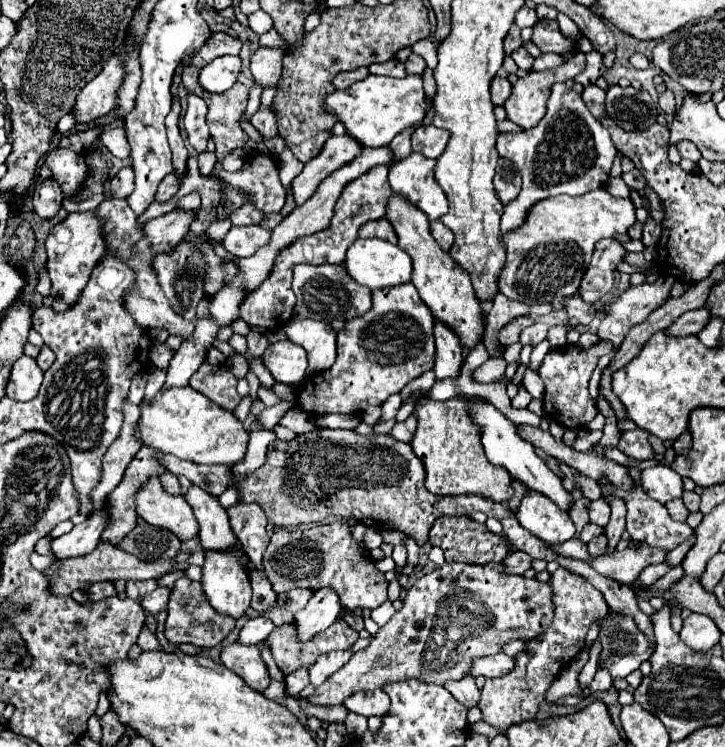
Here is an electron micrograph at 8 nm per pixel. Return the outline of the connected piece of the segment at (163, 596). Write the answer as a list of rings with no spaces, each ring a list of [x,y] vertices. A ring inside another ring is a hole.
[[[158,587],[156,591],[148,593],[148,595],[142,599],[142,607],[144,607],[148,613],[152,613],[152,615],[160,613],[160,611],[166,609],[166,605],[168,605],[168,593],[170,593],[168,587]]]

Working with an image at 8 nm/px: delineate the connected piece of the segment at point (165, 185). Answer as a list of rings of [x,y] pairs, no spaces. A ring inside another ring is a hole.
[[[170,173],[168,177],[162,179],[162,183],[158,185],[158,193],[156,193],[156,201],[168,201],[176,191],[180,189],[180,179],[176,177],[176,173]]]

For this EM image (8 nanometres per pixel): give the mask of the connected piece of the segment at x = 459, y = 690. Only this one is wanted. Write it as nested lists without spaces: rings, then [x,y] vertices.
[[[468,675],[468,677],[460,679],[460,681],[448,681],[444,687],[468,709],[476,707],[478,701],[480,701],[480,689],[478,689],[476,679],[472,675]]]

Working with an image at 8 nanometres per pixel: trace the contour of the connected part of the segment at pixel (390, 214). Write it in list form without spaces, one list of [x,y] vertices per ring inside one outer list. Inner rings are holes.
[[[392,195],[388,201],[386,209],[386,219],[394,225],[396,235],[398,235],[398,247],[404,249],[412,257],[414,273],[412,273],[412,283],[418,289],[422,301],[430,307],[432,315],[448,325],[456,335],[460,335],[462,347],[472,351],[478,343],[484,339],[486,331],[486,315],[480,307],[480,301],[476,301],[476,293],[472,293],[472,283],[468,281],[468,273],[460,269],[448,253],[444,253],[432,233],[430,233],[430,221],[420,213],[420,209],[408,205],[402,197]]]

